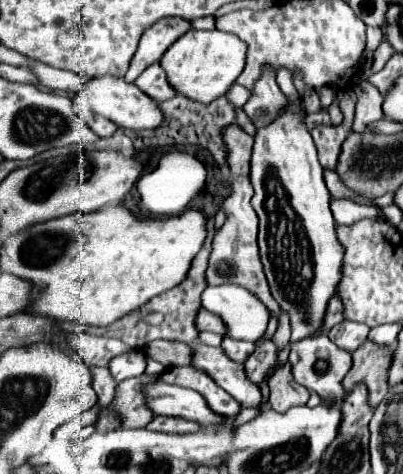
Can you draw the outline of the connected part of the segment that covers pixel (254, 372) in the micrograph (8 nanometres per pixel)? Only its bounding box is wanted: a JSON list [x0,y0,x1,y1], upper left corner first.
[244,336,278,384]

